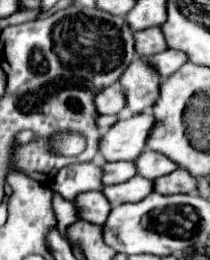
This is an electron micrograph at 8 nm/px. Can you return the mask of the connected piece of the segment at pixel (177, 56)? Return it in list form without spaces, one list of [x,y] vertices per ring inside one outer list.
[[[171,49],[171,51],[163,51],[163,53],[157,53],[155,57],[149,57],[151,63],[155,65],[155,69],[161,73],[161,77],[169,77],[171,73],[175,73],[181,65],[187,63],[187,55],[185,53],[179,53],[177,49]]]

